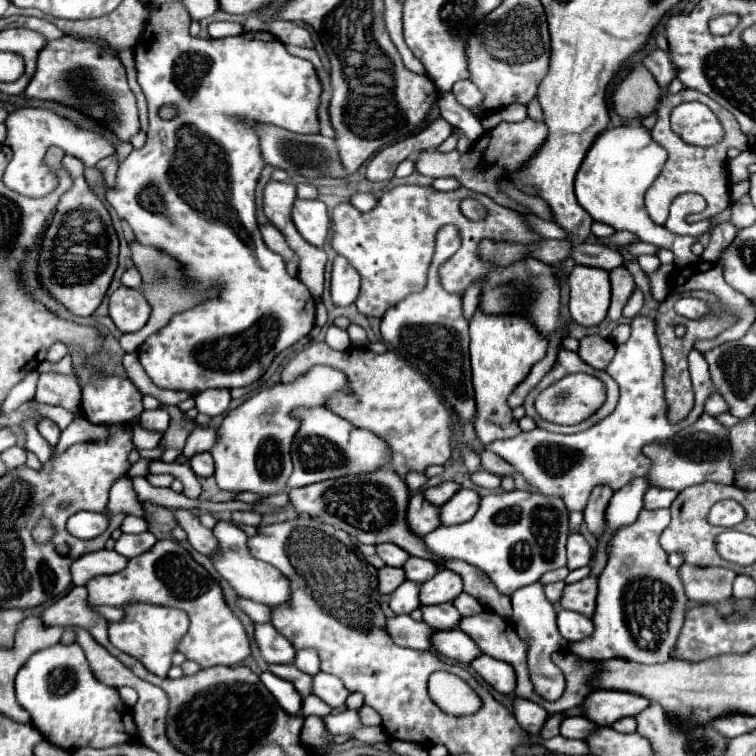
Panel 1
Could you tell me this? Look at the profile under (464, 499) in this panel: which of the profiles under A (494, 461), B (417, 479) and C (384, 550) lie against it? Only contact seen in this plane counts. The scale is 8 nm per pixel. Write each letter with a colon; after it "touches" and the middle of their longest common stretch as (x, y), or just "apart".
A: apart
B: apart
C: apart

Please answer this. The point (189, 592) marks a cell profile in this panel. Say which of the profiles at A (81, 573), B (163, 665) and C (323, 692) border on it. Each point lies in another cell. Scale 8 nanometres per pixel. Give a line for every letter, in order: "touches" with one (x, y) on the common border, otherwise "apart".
A: touches (107, 573)
B: touches (169, 606)
C: apart

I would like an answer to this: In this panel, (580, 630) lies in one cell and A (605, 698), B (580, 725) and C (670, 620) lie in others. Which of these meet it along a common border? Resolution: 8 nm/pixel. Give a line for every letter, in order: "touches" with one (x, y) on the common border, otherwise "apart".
A: apart
B: apart
C: touches (588, 636)

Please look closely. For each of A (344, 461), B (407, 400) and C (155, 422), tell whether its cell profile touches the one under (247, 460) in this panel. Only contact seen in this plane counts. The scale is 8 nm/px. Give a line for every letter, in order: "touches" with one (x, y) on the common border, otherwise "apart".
A: touches (296, 434)
B: touches (329, 366)
C: apart

